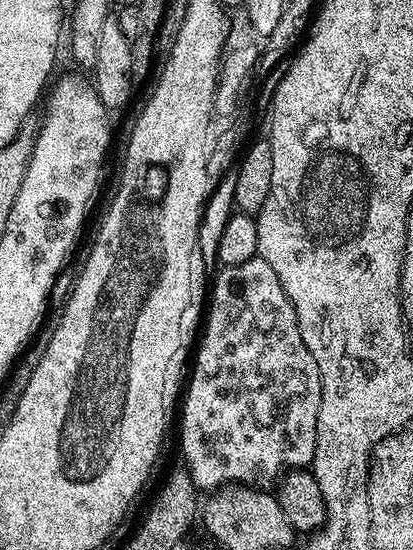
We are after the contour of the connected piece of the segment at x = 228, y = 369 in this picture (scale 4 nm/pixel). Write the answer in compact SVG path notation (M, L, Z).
M256 258L243 262L241 265L224 267L215 278L215 289L212 292L210 289L209 307L205 312L207 329L203 332L203 341L199 344L199 353L196 356L194 353L193 356L195 369L192 372L190 369L189 372L191 385L188 388L186 385L185 395L181 400L183 421L179 424L179 444L183 447L183 460L187 463L184 464L186 471L191 473L191 481L195 483L196 489L203 491L204 488L204 493L207 494L228 484L267 486L270 480L276 479L275 481L278 481L284 475L283 468L287 468L286 470L306 469L313 462L317 450L317 418L321 410L321 394L323 393L323 379L319 373L319 367L309 350L309 346L305 346L305 338L301 338L301 326L297 322L293 302L289 302L277 274L273 274L273 266L269 266L269 262Z

